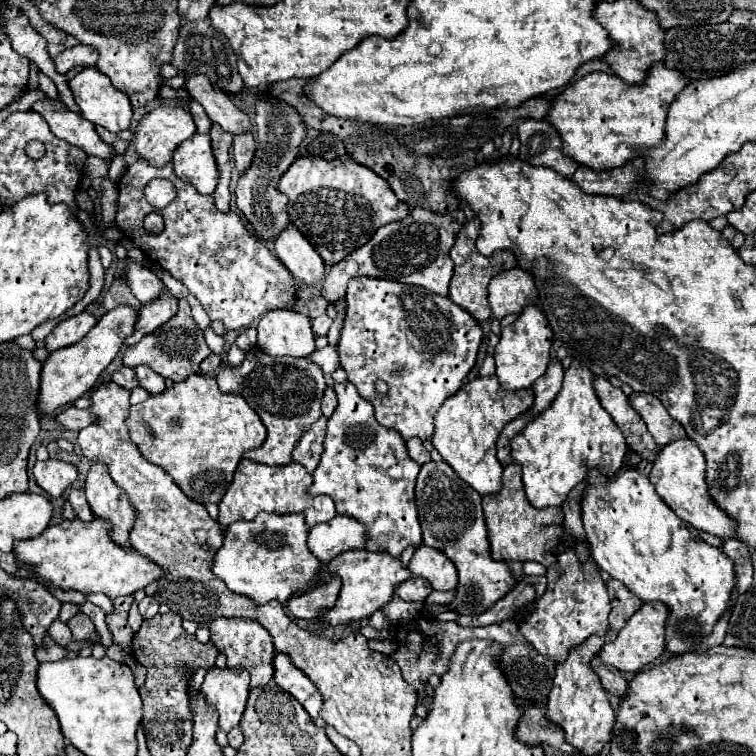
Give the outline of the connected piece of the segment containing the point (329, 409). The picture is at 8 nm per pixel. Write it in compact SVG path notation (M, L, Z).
M327 387L327 389L325 389L325 395L323 395L323 403L321 403L323 415L329 419L329 417L333 415L335 407L337 407L337 395L335 395L333 387Z

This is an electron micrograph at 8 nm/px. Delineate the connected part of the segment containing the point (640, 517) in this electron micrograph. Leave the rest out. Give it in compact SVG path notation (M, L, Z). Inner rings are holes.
M637 469L619 471L613 479L599 471L591 471L589 489L583 495L583 527L587 533L587 541L591 545L591 557L599 569L607 571L613 579L621 581L633 595L641 601L661 601L669 609L667 617L667 651L671 653L687 653L693 651L705 641L715 623L729 609L731 595L737 585L735 565L727 555L723 555L717 547L699 539L695 527L683 523L665 503L659 499L655 487L651 487L649 477L641 475Z

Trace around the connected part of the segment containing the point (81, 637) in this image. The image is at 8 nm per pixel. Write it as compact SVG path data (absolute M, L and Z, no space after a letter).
M77 613L69 623L69 629L73 633L73 641L89 641L89 643L99 643L99 633L93 625L93 621L85 613Z

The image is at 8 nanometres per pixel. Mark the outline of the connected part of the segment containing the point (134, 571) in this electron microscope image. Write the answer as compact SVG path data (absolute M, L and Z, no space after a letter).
M73 519L47 527L43 535L15 545L13 553L21 563L15 577L35 577L41 583L59 587L63 591L75 589L85 595L103 593L109 599L117 599L121 595L133 595L135 591L145 589L151 581L163 575L163 569L151 563L147 557L141 557L137 551L123 551L119 545L115 545L107 535L109 527L111 525L105 519L93 519L89 523Z

